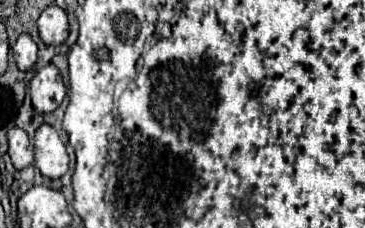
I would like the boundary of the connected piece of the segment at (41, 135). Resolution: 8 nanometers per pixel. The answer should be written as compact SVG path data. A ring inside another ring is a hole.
M44 124L36 130L34 136L34 164L44 178L56 180L68 172L68 152L62 144L58 132Z

